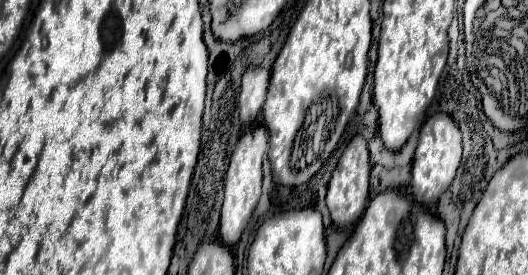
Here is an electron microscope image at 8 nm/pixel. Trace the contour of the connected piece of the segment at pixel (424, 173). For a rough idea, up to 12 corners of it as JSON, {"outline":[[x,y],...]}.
{"outline":[[436,113],[420,129],[414,199],[436,203],[460,165],[458,125]]}

